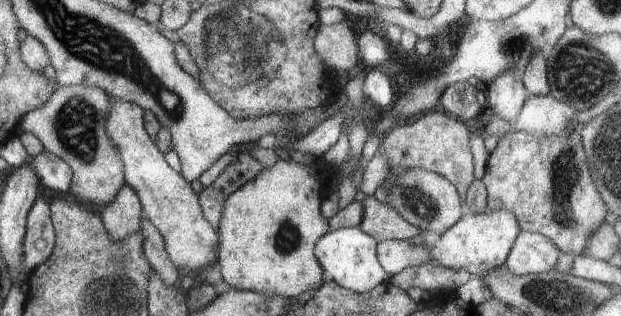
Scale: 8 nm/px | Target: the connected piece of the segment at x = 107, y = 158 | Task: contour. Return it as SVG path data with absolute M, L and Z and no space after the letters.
M74 84L74 86L60 86L52 94L52 98L48 98L48 102L40 104L36 110L30 110L20 118L20 132L34 134L40 140L40 144L44 144L44 150L48 154L54 154L56 158L64 160L72 168L72 186L68 188L68 192L76 196L78 202L86 204L90 210L94 206L98 208L108 206L108 202L112 202L116 194L120 194L120 186L126 184L124 162L120 160L120 148L112 144L112 138L108 136L108 130L104 128L104 124L108 122L108 114L112 114L112 96L108 96L108 92L96 86Z

